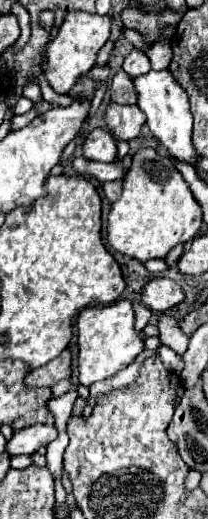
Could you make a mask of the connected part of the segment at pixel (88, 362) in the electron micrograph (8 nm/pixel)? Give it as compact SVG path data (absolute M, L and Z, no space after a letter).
M120 299L106 307L82 309L76 319L78 329L78 379L82 385L92 385L114 377L120 369L134 361L144 349L142 335L134 331L134 309L128 299Z

